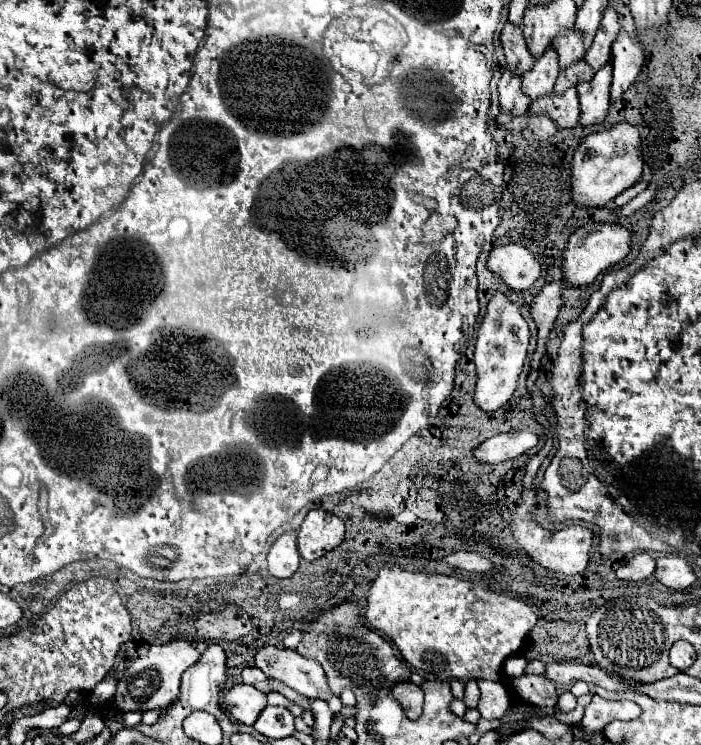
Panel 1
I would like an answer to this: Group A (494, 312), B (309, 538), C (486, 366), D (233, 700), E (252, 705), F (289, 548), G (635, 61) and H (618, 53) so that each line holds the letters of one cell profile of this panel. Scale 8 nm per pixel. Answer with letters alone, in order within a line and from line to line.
A C
B
D E
F
G H

